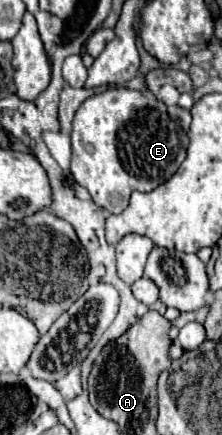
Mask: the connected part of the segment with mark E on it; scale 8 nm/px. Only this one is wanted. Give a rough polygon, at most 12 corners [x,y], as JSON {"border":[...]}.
{"border":[[106,89],[72,121],[72,175],[122,213],[186,157],[190,111]]}

